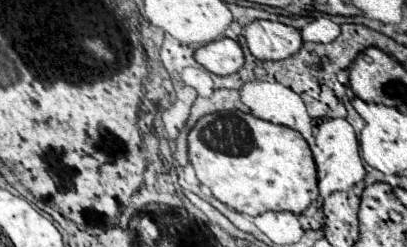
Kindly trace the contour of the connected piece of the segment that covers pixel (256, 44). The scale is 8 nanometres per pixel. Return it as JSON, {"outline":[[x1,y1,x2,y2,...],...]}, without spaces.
{"outline":[[274,21,248,23,244,27,244,37,250,53,260,61,286,59,302,47,302,35,298,29]]}

